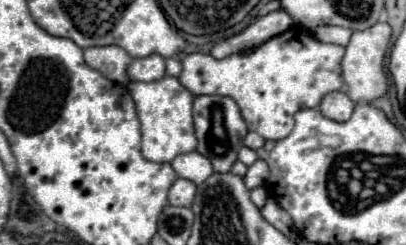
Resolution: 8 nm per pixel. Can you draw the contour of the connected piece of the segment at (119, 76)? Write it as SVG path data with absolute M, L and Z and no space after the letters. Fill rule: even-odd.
M101 46L101 48L85 48L85 62L101 72L105 78L117 82L117 84L129 84L127 78L127 62L131 62L131 56L119 48L119 46Z

